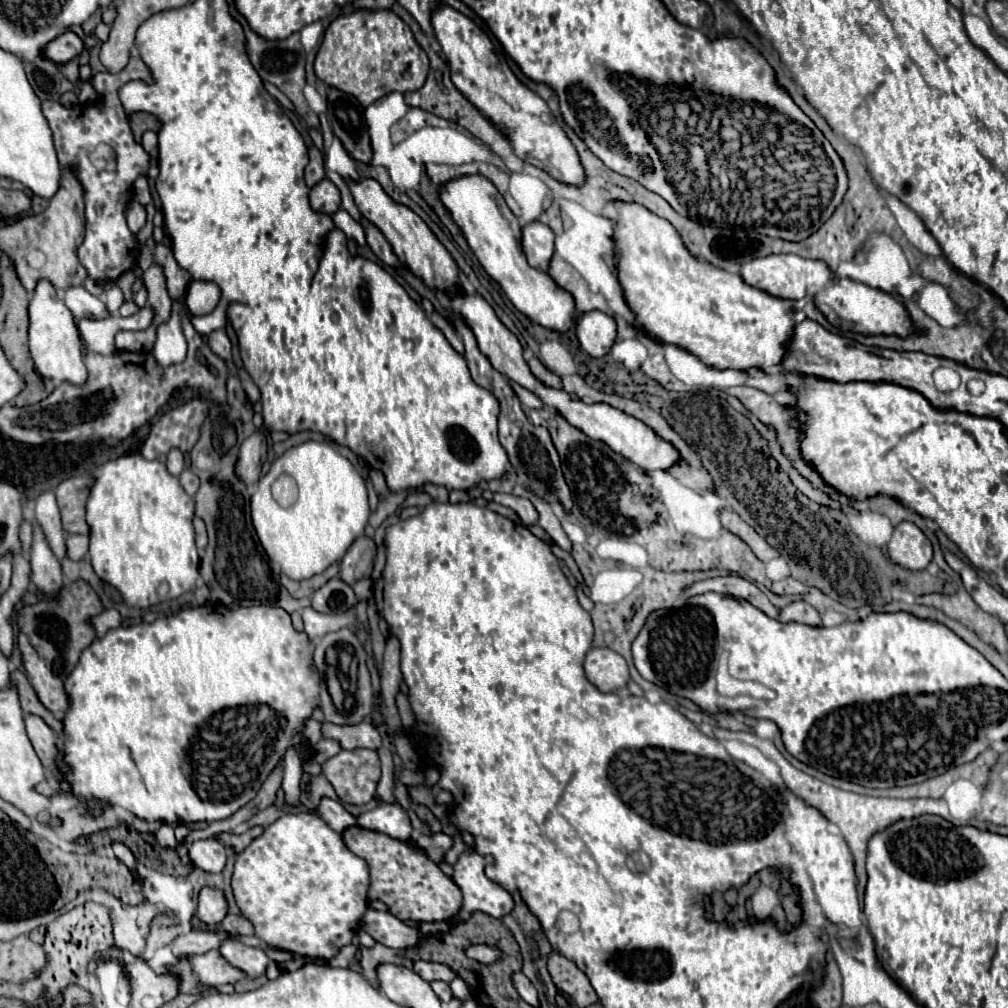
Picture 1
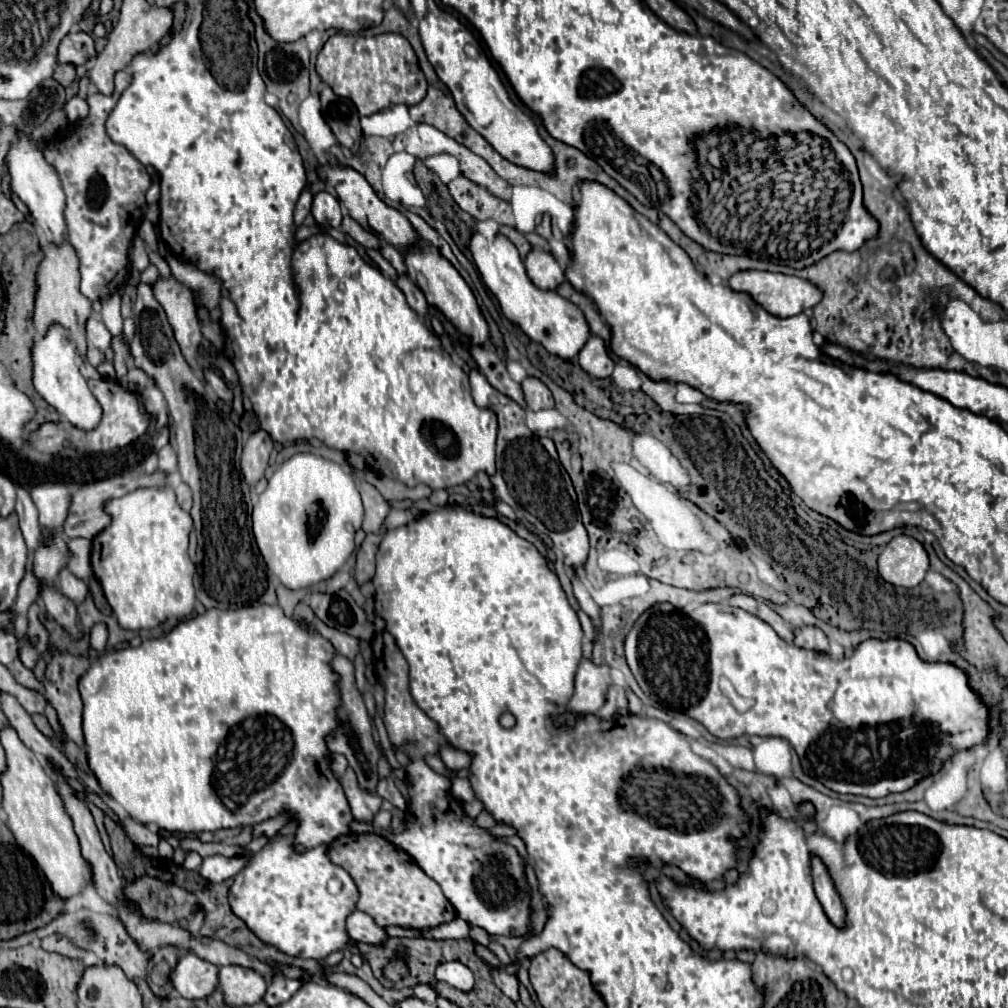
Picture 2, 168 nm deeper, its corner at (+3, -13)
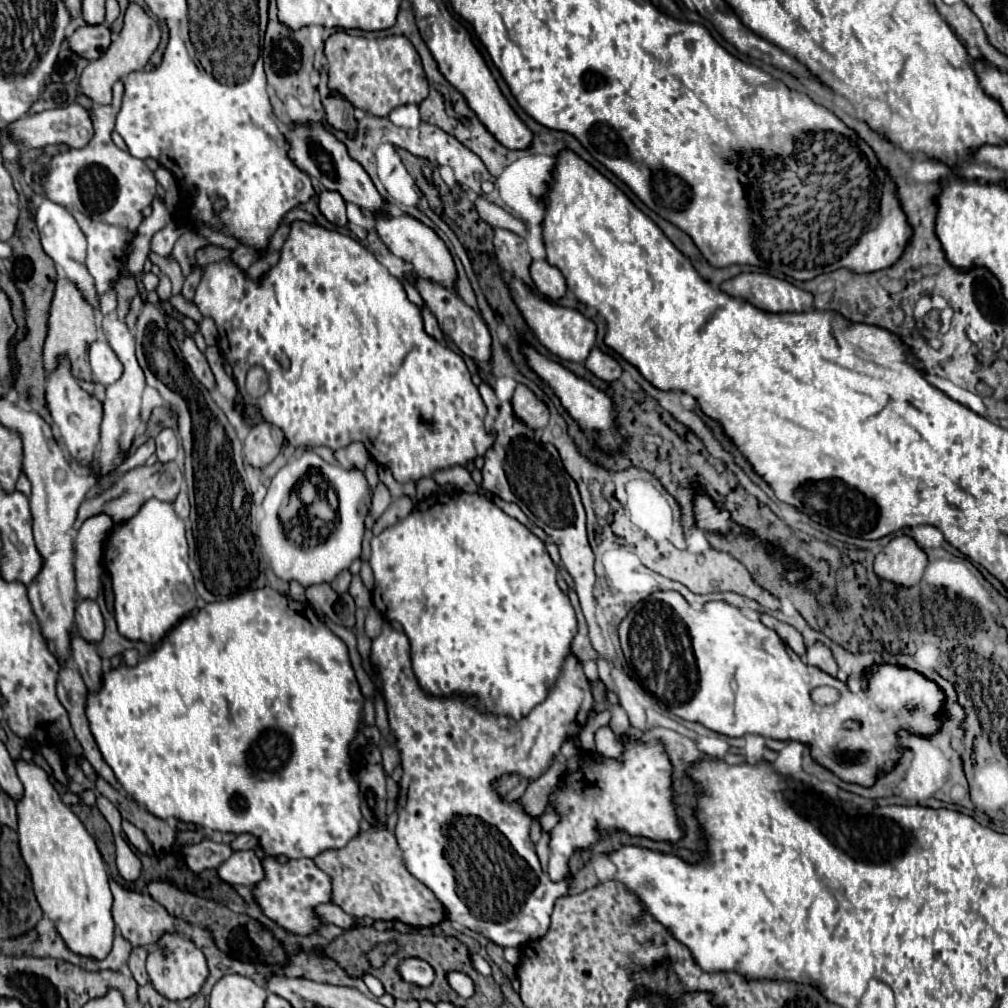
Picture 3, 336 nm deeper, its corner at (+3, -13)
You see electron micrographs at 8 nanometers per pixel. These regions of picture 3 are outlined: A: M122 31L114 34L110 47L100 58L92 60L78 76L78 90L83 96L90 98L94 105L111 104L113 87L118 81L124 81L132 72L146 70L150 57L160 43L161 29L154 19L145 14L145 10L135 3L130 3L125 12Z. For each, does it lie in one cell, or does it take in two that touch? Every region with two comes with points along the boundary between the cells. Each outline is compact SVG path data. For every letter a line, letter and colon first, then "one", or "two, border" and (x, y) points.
A: one

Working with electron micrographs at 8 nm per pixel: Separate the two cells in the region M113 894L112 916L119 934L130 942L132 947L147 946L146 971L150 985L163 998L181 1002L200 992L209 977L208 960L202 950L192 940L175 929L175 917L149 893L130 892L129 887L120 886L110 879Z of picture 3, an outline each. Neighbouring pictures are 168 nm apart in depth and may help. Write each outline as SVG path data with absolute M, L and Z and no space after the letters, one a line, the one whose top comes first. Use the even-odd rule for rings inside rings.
M110 879L110 888L113 894L113 905L112 905L112 916L119 934L126 938L127 942L130 942L132 947L138 946L149 946L157 942L158 938L162 936L165 932L175 931L175 917L170 916L165 908L156 900L152 899L149 893L142 891L143 894L138 894L138 892L130 892L127 890L129 887L120 886L115 880Z
M177 930L165 932L157 942L147 946L146 971L150 985L163 998L181 1002L200 992L209 977L208 960L192 940Z

